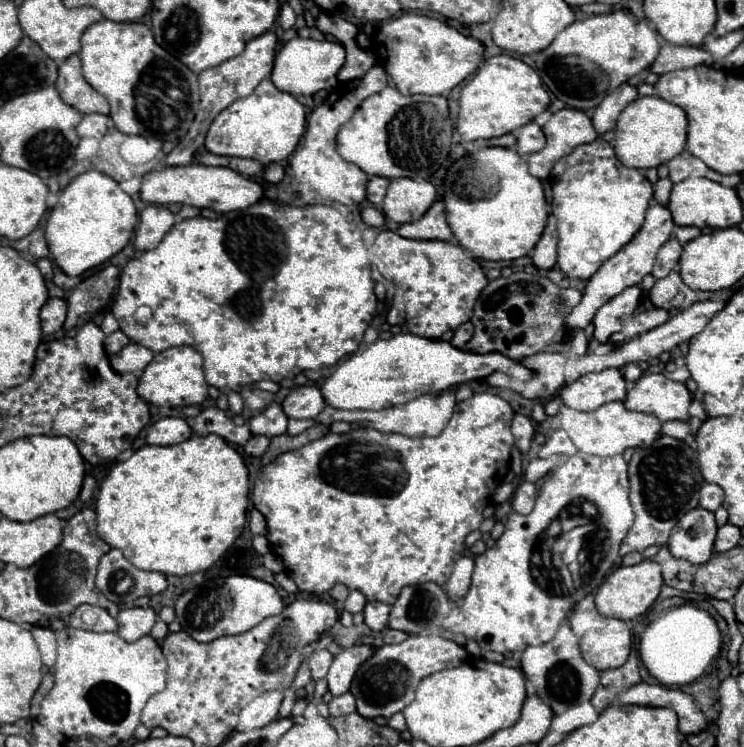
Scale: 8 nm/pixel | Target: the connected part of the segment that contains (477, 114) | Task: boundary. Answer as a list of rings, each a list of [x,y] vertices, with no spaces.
[[[505,53],[493,55],[489,61],[481,63],[477,71],[473,71],[463,83],[459,95],[457,131],[465,141],[503,135],[531,121],[537,113],[545,111],[547,105],[549,95],[543,89],[539,75],[529,65]]]

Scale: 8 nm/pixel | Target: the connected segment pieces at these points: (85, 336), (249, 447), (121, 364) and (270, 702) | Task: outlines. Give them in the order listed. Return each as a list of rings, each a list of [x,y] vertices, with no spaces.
[[[87,321],[87,323],[77,331],[77,335],[75,335],[75,341],[77,341],[79,349],[81,349],[83,353],[87,353],[89,361],[91,361],[93,365],[97,365],[97,367],[101,365],[99,359],[101,359],[101,351],[103,351],[103,339],[105,339],[105,335],[103,335],[101,327],[95,325],[93,321]]]
[[[259,435],[259,437],[251,437],[247,443],[245,443],[245,453],[249,457],[261,457],[265,451],[267,451],[267,445],[269,445],[269,439]]]
[[[129,343],[121,349],[119,355],[113,357],[113,367],[119,371],[119,373],[125,373],[125,371],[133,371],[133,373],[139,373],[145,369],[145,365],[149,365],[153,359],[153,351],[149,351],[147,347],[141,347],[139,343]]]
[[[281,689],[265,691],[259,697],[255,697],[249,705],[243,707],[243,711],[239,715],[239,731],[269,725],[277,717],[281,701],[283,701],[283,691]]]

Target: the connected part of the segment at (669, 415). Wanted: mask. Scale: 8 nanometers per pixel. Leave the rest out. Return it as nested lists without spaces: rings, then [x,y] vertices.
[[[645,373],[627,389],[623,405],[629,411],[655,413],[661,421],[688,419],[689,401],[693,397],[689,392],[679,381],[671,381],[659,373]]]

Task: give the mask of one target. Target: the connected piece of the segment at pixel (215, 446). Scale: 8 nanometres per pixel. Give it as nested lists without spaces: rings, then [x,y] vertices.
[[[207,435],[207,437],[189,437],[185,443],[175,443],[175,445],[145,445],[137,449],[127,461],[117,463],[109,475],[103,479],[97,491],[97,535],[109,545],[117,547],[123,551],[123,555],[139,569],[153,569],[161,571],[164,575],[185,576],[209,569],[217,559],[220,559],[228,550],[229,545],[237,539],[239,529],[244,527],[249,504],[249,471],[247,469],[245,458],[239,455],[233,447],[229,447],[221,437],[217,435]]]

